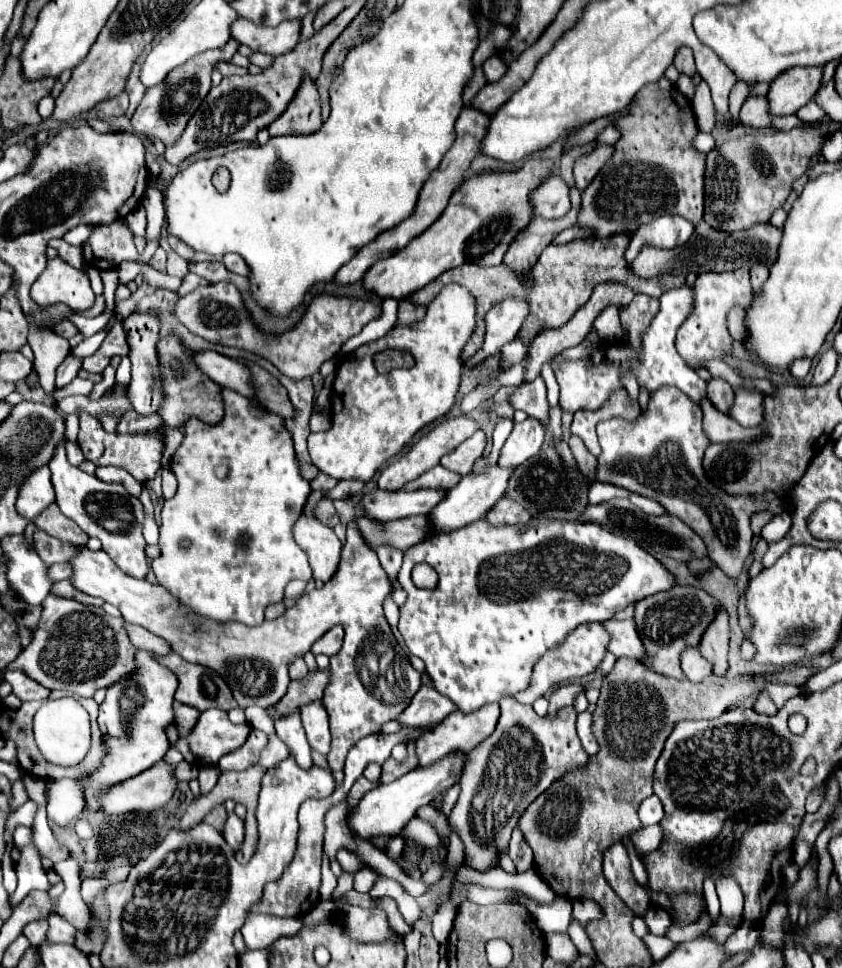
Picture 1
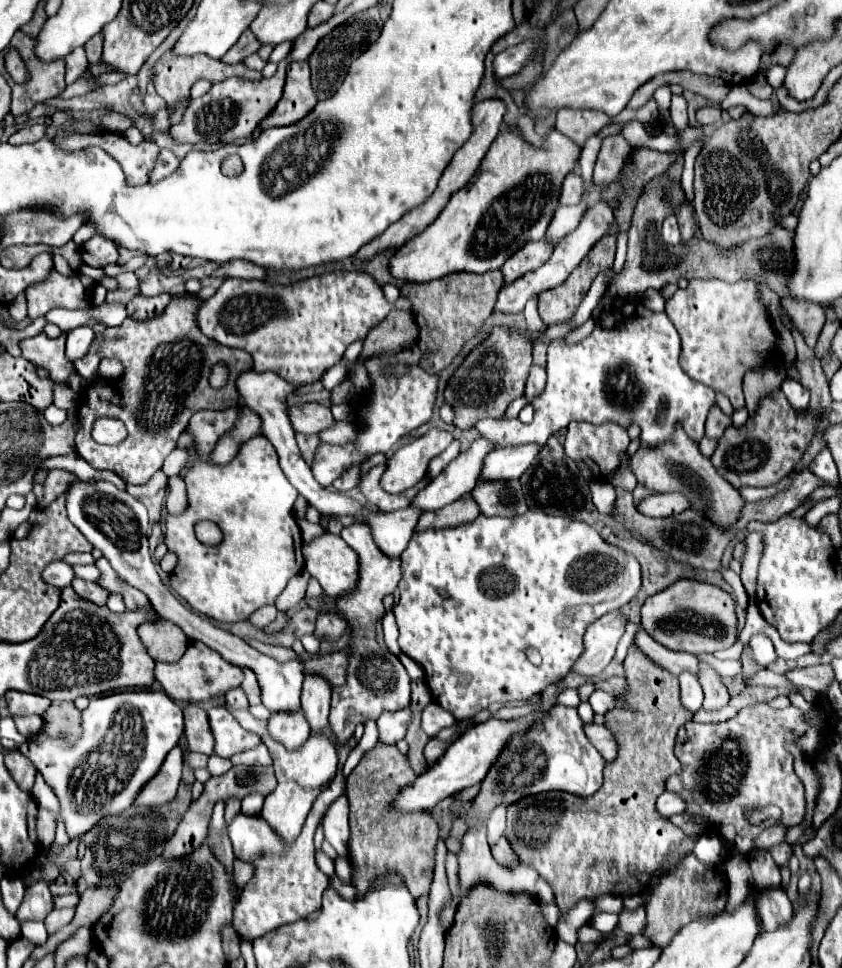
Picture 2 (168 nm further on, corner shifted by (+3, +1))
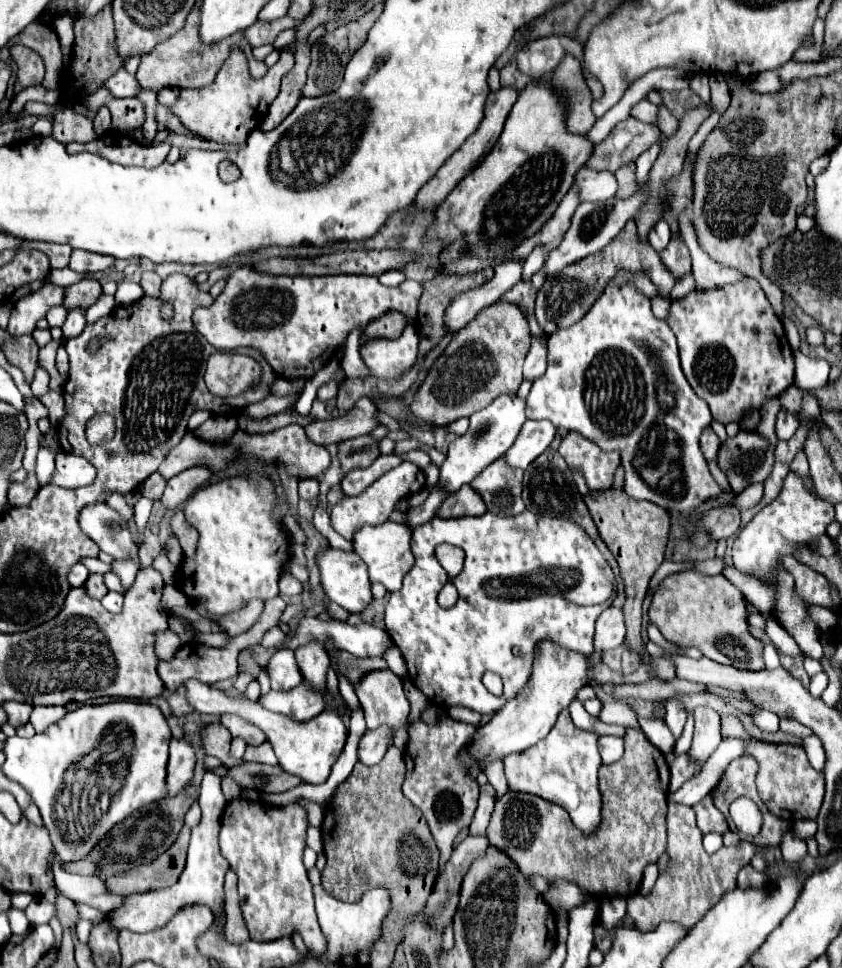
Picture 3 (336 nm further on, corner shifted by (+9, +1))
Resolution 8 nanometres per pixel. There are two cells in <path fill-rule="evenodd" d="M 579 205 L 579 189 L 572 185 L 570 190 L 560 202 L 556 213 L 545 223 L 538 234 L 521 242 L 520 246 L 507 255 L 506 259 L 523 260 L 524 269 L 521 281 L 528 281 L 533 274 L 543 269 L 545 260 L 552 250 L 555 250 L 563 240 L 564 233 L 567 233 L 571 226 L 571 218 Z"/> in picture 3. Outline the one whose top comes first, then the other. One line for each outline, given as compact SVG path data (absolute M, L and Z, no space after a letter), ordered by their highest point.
M572 185L558 205L556 213L545 223L542 230L538 234L525 239L525 242L521 242L520 246L517 246L507 255L506 259L525 260L536 246L540 246L547 253L551 253L563 240L564 233L567 233L568 227L571 226L571 218L573 218L578 205L579 189Z
M536 246L535 249L523 260L524 269L522 272L521 281L528 281L531 279L533 274L543 269L545 264L545 260L549 253L545 251L545 249L540 246Z

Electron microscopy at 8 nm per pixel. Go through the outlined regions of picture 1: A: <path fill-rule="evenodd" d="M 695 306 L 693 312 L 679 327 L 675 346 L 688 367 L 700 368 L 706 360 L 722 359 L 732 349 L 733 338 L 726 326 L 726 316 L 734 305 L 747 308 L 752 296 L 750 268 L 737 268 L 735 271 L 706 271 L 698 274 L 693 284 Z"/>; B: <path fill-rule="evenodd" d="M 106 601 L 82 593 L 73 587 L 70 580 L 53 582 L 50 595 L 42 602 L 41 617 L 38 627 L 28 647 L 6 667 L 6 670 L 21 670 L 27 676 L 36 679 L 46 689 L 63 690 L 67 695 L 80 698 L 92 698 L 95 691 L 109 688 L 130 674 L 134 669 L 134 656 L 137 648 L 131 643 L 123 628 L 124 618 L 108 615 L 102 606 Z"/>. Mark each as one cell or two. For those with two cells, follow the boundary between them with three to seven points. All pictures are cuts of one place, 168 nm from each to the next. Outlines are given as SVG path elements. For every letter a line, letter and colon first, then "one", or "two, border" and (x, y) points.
A: one
B: two, border (50, 594), (58, 597), (72, 598), (84, 604), (101, 607)

